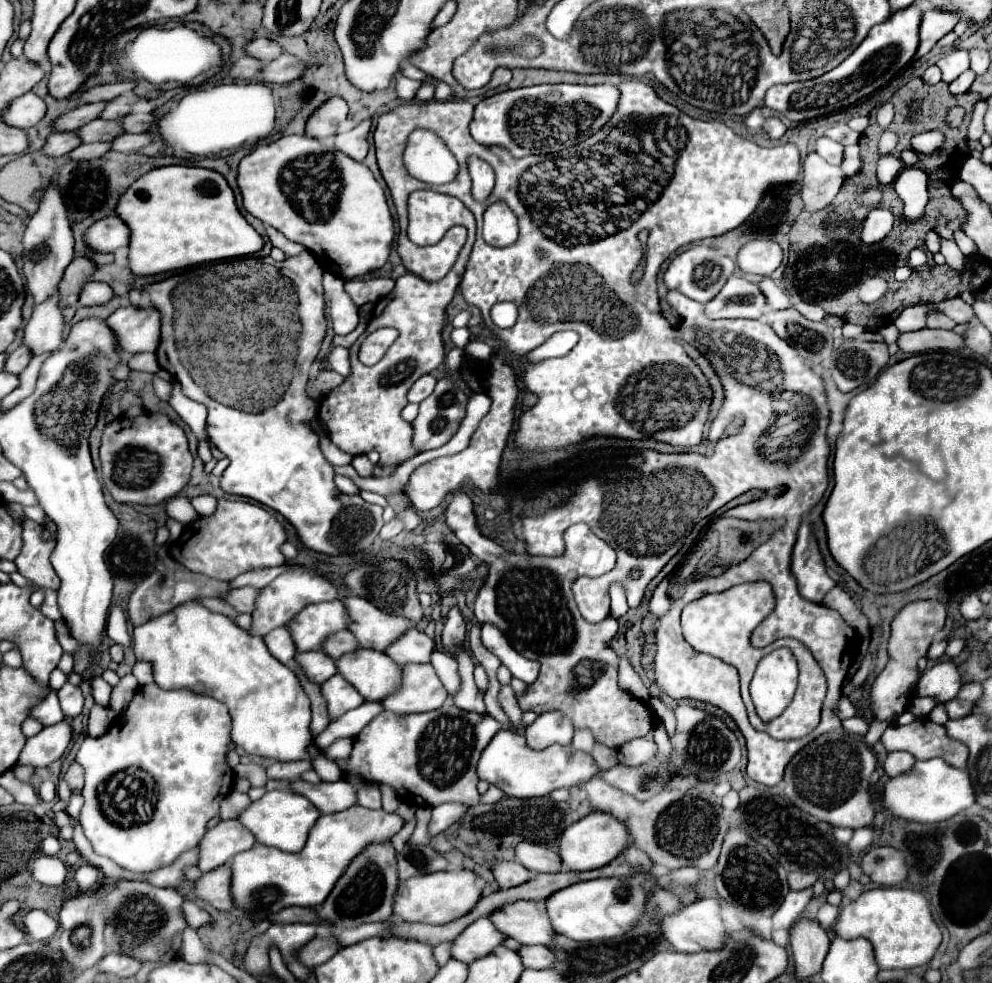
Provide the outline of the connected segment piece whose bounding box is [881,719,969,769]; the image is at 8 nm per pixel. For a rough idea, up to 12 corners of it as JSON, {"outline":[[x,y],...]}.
{"outline":[[915,719],[881,735],[887,751],[937,755],[959,769],[969,751],[943,725]]}

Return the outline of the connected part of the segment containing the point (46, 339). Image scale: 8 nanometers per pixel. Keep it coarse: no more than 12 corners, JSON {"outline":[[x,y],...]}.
{"outline":[[57,293],[33,311],[23,329],[31,355],[63,341]]}

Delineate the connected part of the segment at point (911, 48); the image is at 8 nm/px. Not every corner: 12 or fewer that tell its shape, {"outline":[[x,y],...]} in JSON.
{"outline":[[921,9],[875,25],[835,69],[773,85],[765,105],[811,121],[885,87],[913,59]]}

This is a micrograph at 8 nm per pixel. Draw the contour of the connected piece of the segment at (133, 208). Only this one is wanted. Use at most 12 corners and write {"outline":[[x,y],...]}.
{"outline":[[151,169],[115,207],[149,277],[263,247],[211,169]]}

